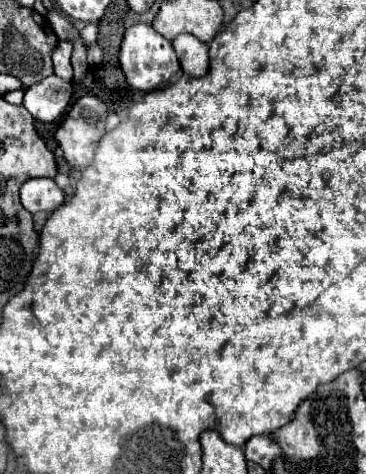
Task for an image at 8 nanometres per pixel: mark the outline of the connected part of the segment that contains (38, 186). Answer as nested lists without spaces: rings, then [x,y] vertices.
[[[31,178],[21,186],[21,204],[31,212],[49,212],[65,202],[65,192],[51,178]]]

